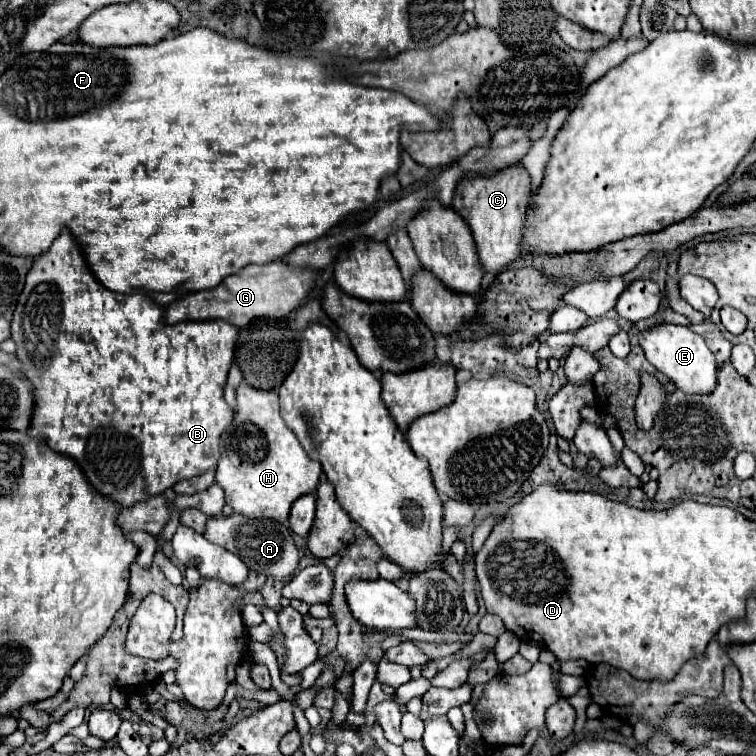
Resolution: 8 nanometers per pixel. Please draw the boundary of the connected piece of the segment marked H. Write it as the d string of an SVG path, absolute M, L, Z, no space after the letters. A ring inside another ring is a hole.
M242 382L236 388L236 414L234 414L234 422L226 428L226 432L220 438L220 452L222 458L216 468L216 484L224 488L226 502L234 508L234 512L240 512L250 518L258 518L258 520L268 518L278 522L288 520L290 506L294 504L294 500L314 492L320 482L322 466L306 456L294 432L280 418L278 394L272 390L262 392L258 388L250 388L250 384L246 382Z

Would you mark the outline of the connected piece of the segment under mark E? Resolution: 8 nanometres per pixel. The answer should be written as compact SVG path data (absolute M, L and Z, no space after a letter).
M660 324L650 330L640 330L638 340L646 354L646 360L664 376L668 376L682 392L702 394L702 392L712 392L716 388L714 354L706 346L706 342L690 328L678 326L678 324Z

